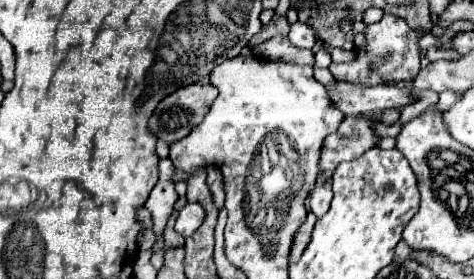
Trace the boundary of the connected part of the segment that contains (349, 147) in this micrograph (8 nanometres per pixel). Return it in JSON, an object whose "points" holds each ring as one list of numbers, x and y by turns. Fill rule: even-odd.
{"points":[[345,117,343,123,335,133,331,133,321,151,319,169,331,177,335,167,341,161,353,161,355,157,361,157,367,149,377,145,377,137,371,129,371,119,367,117]]}

